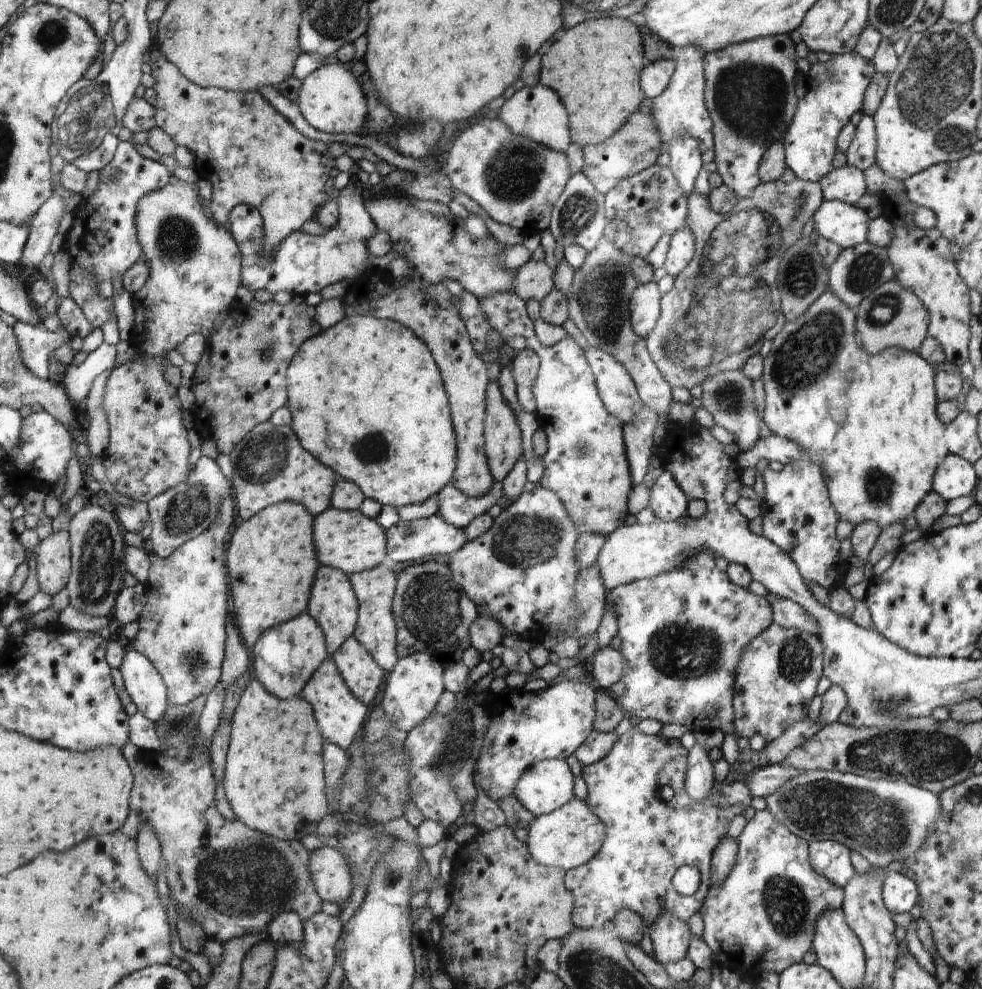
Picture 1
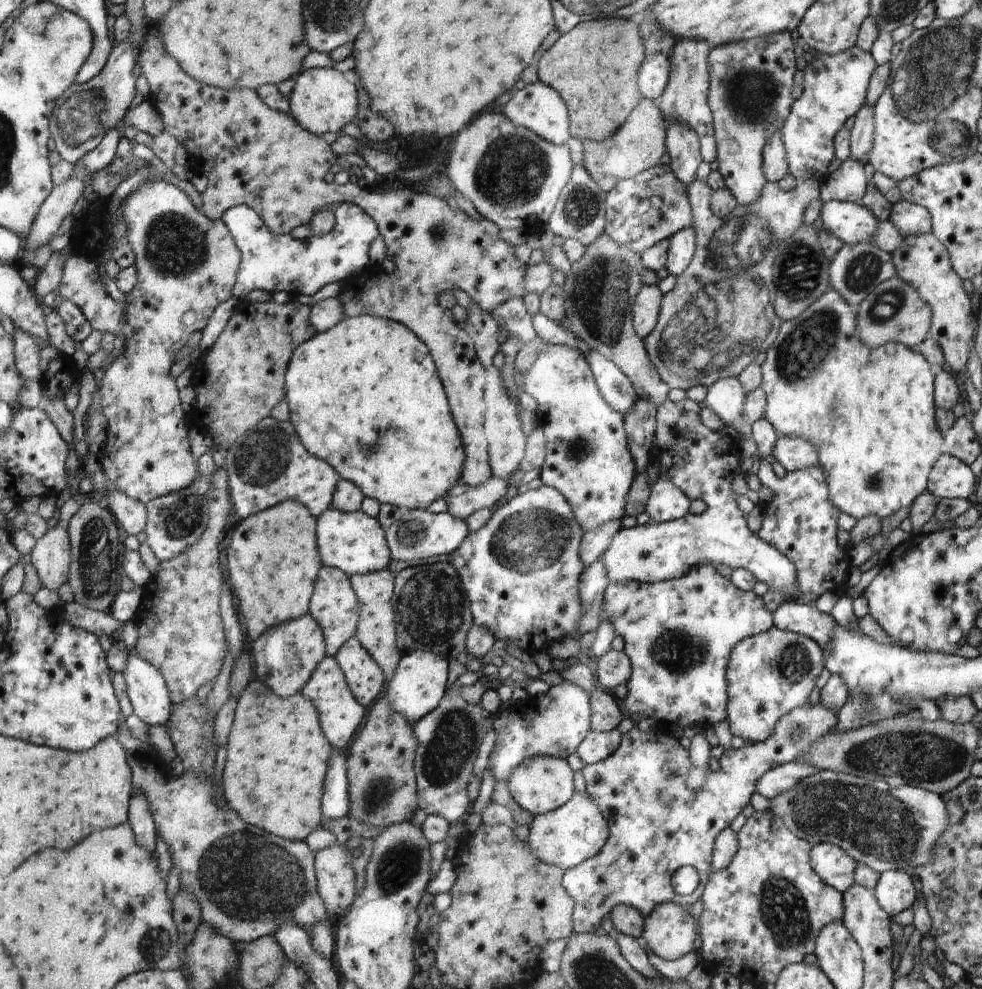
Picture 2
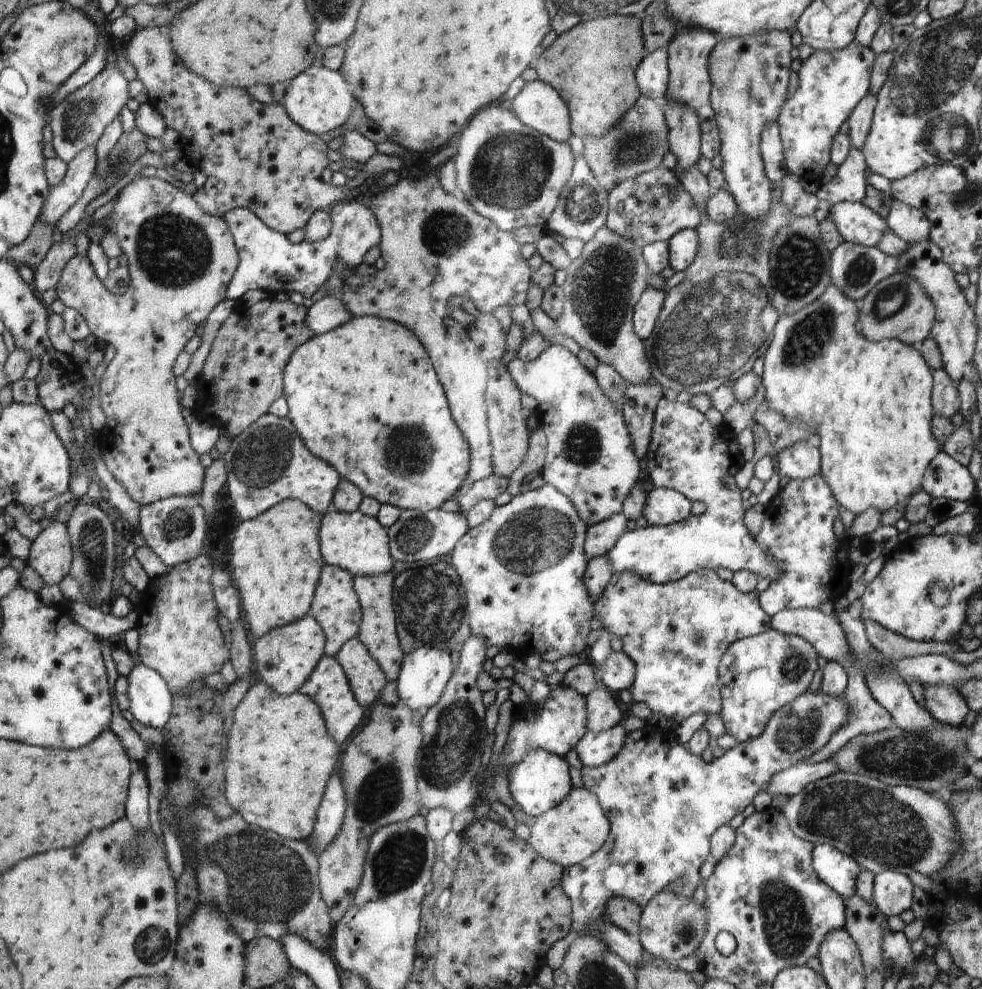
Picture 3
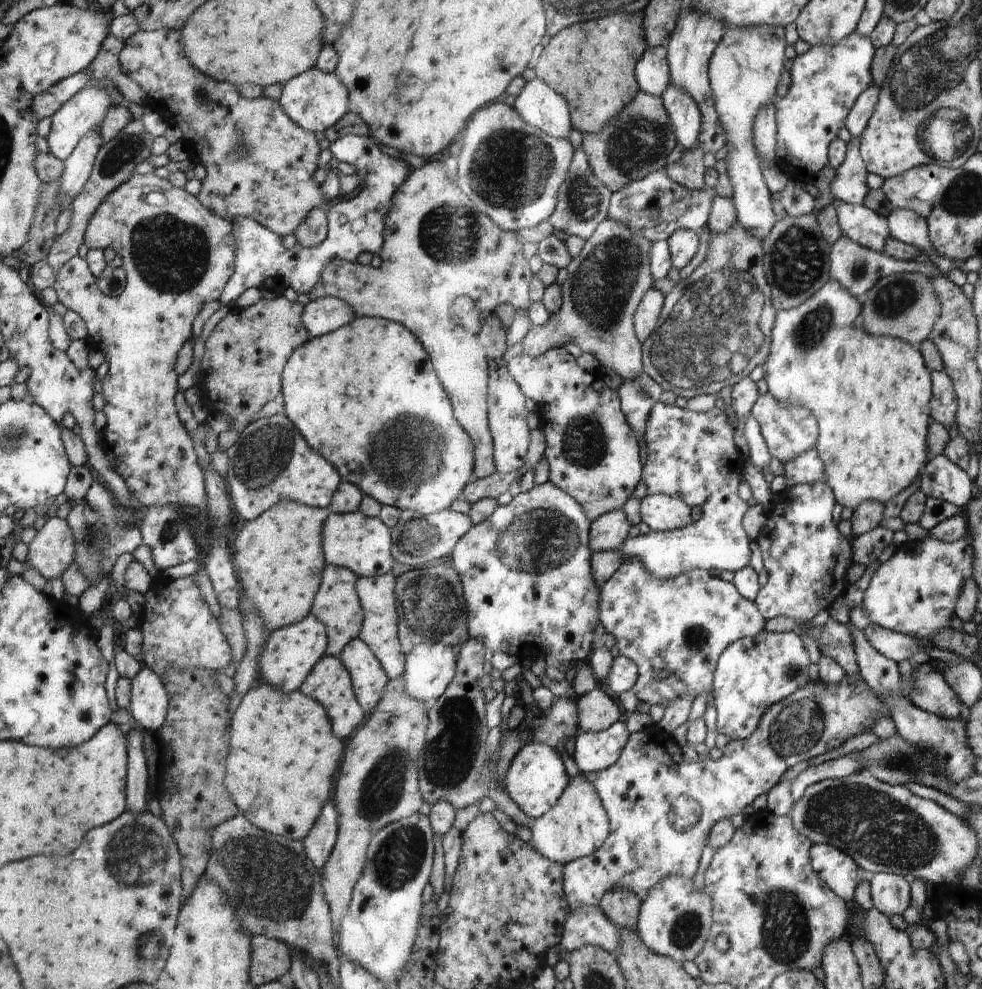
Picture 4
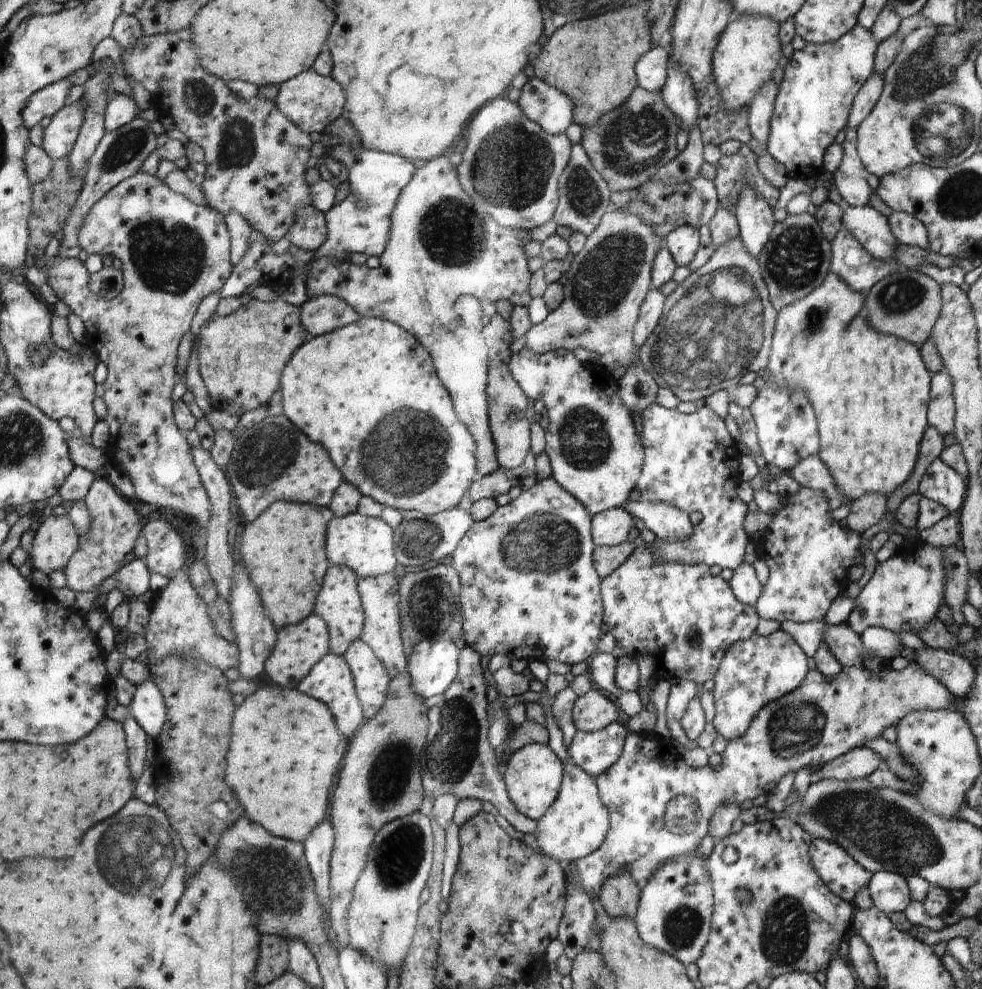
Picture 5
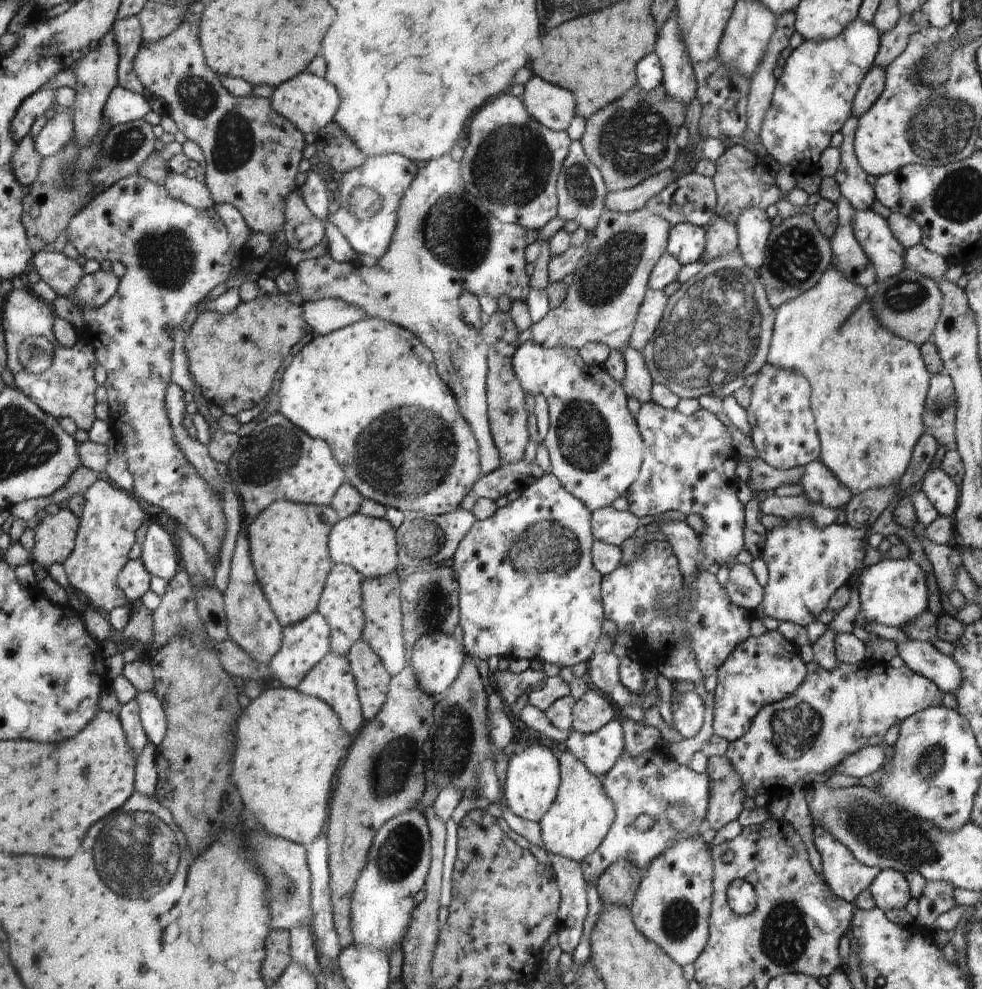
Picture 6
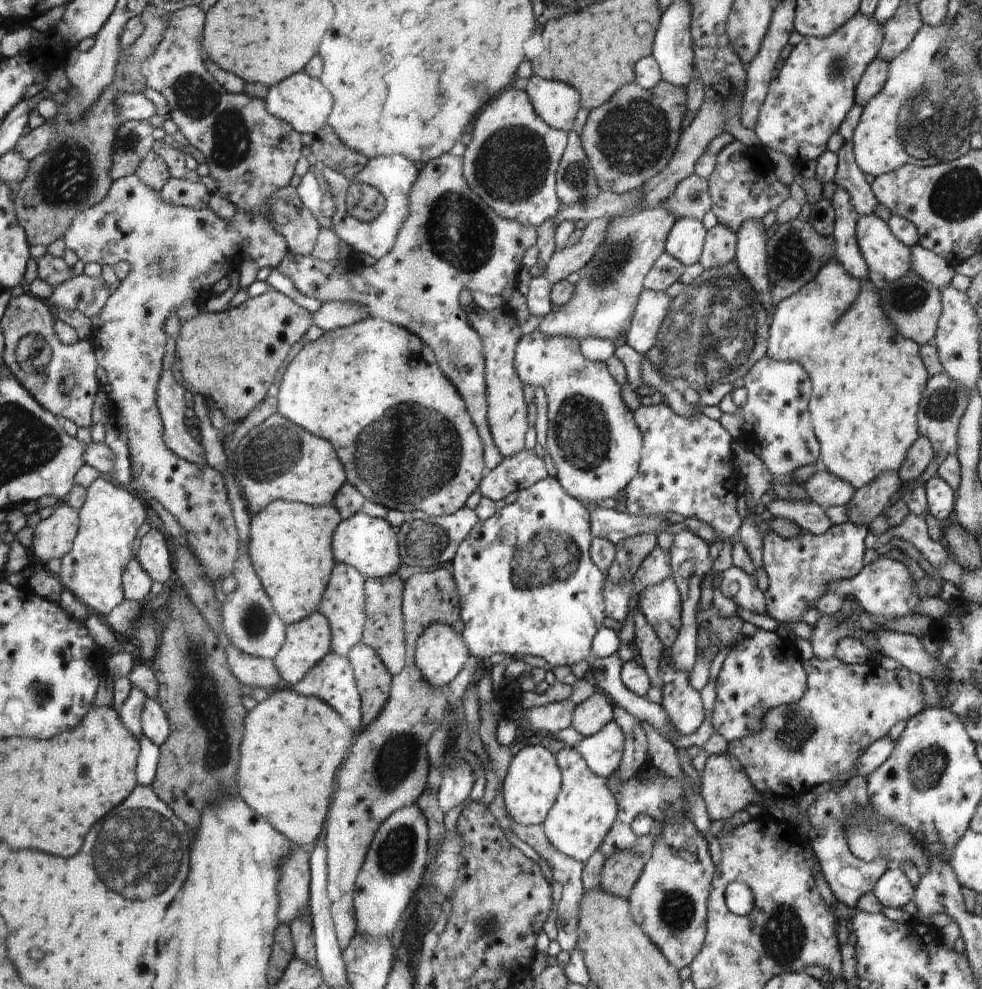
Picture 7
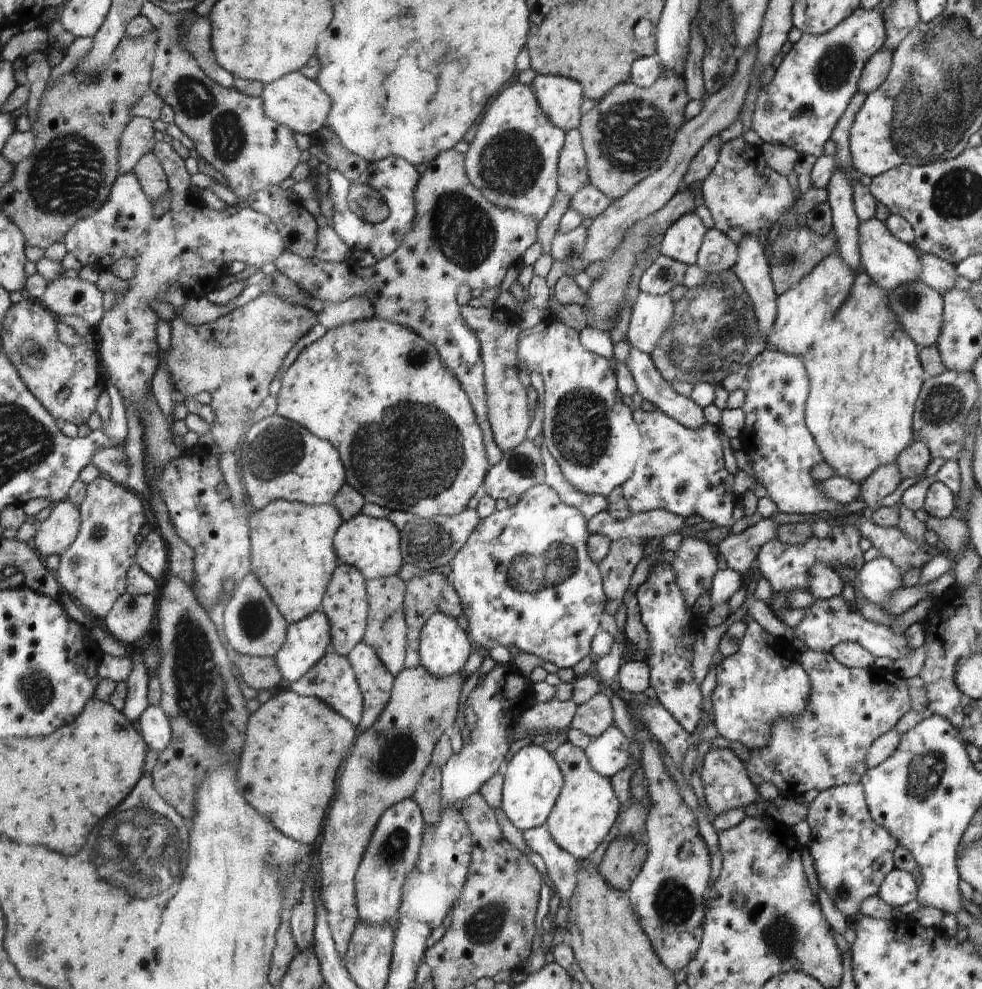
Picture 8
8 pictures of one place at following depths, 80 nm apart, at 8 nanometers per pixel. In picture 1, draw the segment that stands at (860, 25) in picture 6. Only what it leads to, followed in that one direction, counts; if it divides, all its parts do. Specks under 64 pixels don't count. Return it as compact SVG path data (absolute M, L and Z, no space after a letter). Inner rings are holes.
M849 52L843 55L833 55L826 62L818 61L811 64L805 75L810 78L808 92L800 99L799 110L782 140L785 146L785 161L788 168L798 179L819 181L832 170L832 158L836 154L838 132L850 117L863 110L863 96L875 73L874 63L864 57Z

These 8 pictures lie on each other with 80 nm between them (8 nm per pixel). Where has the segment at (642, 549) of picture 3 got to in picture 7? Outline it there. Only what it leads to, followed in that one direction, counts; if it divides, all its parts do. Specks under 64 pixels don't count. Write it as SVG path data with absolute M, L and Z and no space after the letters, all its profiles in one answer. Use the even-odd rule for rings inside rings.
M653 403L652 406L643 406L640 405L635 410L636 424L639 424L639 427L643 429L643 460L640 463L639 472L634 479L631 480L631 483L623 488L626 497L626 504L628 508L628 513L632 514L655 514L663 513L667 514L670 512L676 512L682 514L684 517L695 516L698 520L702 522L707 522L712 526L716 532L721 536L722 542L731 540L736 542L734 536L736 532L739 531L739 528L742 524L742 520L738 515L738 510L736 510L736 500L738 500L738 494L736 494L736 487L738 482L740 483L739 475L734 476L732 468L730 468L730 460L732 460L732 451L730 450L730 434L720 426L720 422L714 422L714 419L707 417L706 415L699 412L698 415L691 417L683 417L679 414L676 414L672 409L669 409L664 403Z

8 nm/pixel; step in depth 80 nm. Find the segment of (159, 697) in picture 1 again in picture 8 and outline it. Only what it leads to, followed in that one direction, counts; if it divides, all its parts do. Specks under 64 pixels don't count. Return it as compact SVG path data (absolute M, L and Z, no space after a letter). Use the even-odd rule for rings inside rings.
M151 704L142 715L139 716L140 732L148 743L148 748L153 753L159 754L168 748L173 736L171 721L167 713L159 706Z

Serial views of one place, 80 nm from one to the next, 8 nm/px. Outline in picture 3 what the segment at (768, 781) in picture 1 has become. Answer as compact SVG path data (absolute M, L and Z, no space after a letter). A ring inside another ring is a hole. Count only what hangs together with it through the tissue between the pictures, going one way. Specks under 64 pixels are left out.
M832 758L812 764L800 762L775 774L765 792L770 796L785 794L791 797L798 794L807 784L835 775L838 771L840 770Z

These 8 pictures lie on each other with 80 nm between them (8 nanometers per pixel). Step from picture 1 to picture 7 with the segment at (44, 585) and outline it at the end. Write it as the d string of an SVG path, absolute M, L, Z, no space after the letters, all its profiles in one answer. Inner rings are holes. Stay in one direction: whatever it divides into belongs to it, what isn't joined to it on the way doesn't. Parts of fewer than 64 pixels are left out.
M68 501L57 505L55 513L37 526L32 553L44 562L63 559L75 547L81 527L81 511Z

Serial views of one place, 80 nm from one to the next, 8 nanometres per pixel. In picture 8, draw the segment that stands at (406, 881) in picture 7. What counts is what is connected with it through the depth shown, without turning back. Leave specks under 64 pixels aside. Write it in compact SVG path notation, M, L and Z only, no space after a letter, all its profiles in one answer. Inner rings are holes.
M412 797L397 802L383 813L384 820L376 823L376 836L371 836L372 844L367 844L355 874L356 910L360 921L374 924L393 920L397 913L406 875L414 870L426 830L420 807Z

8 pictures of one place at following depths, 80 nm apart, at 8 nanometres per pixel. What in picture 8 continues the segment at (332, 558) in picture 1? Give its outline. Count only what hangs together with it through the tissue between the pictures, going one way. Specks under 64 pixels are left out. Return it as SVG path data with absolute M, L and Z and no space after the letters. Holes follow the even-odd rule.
M360 512L354 518L344 521L336 530L334 550L342 563L359 568L369 579L379 579L396 575L402 566L403 556L400 556L401 540L395 524L386 519L377 519Z

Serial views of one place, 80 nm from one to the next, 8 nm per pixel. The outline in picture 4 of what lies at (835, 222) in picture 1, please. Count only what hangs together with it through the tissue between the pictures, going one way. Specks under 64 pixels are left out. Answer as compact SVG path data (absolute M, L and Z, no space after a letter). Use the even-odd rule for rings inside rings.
M840 204L837 219L841 231L853 241L882 253L886 239L891 236L890 222L866 205Z

